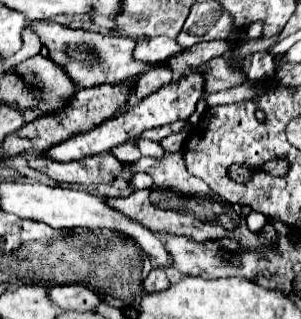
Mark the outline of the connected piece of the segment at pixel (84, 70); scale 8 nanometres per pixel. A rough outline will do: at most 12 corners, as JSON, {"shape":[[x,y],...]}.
{"shape":[[30,23],[76,89],[130,83],[140,101],[172,81],[130,37]]}

